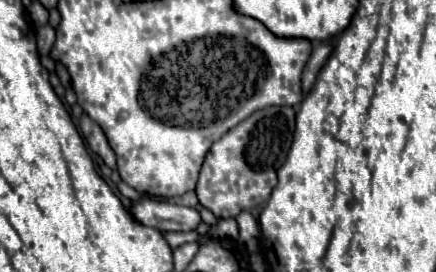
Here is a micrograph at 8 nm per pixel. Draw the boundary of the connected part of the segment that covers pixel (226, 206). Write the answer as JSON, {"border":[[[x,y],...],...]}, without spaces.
{"border":[[[267,107],[235,129],[227,131],[219,141],[215,141],[203,161],[197,197],[199,203],[213,211],[217,219],[237,217],[241,211],[249,211],[265,203],[277,185],[277,169],[285,163],[291,149],[295,133],[295,109],[293,107]]]}

